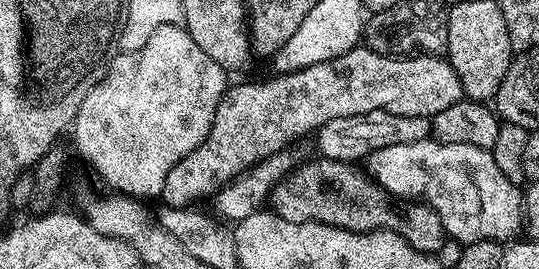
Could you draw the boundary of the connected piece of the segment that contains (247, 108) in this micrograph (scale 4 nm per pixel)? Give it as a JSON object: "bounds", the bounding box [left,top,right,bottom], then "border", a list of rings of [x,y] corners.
{"bounds":[160,45,463,207],"border":[[[358,45],[353,50],[335,57],[331,61],[316,63],[310,67],[298,67],[295,71],[277,73],[274,79],[265,79],[262,83],[237,83],[228,88],[215,109],[215,121],[211,133],[202,143],[163,181],[160,198],[166,207],[193,207],[200,199],[209,199],[226,190],[234,179],[250,171],[257,163],[275,153],[292,148],[296,139],[304,135],[312,136],[327,121],[335,117],[355,117],[372,111],[399,113],[399,117],[423,117],[429,119],[443,113],[443,109],[460,103],[463,98],[461,82],[448,58],[418,53],[412,57],[380,55],[370,47]]]}

